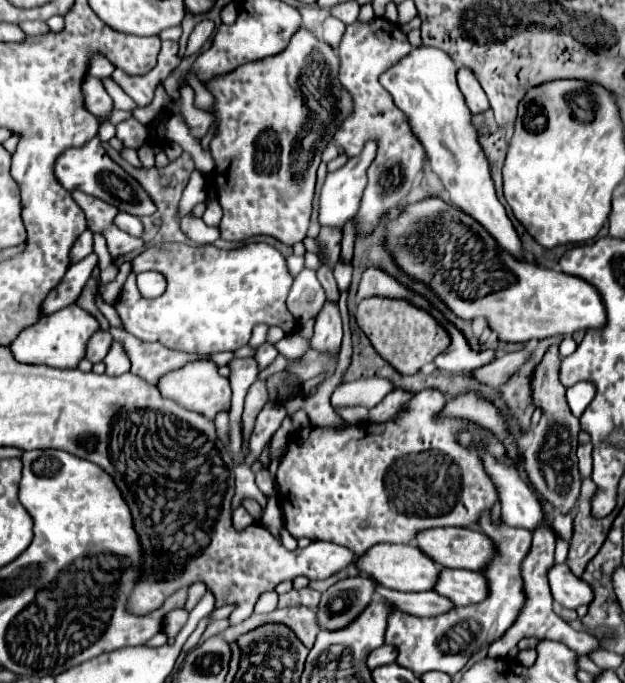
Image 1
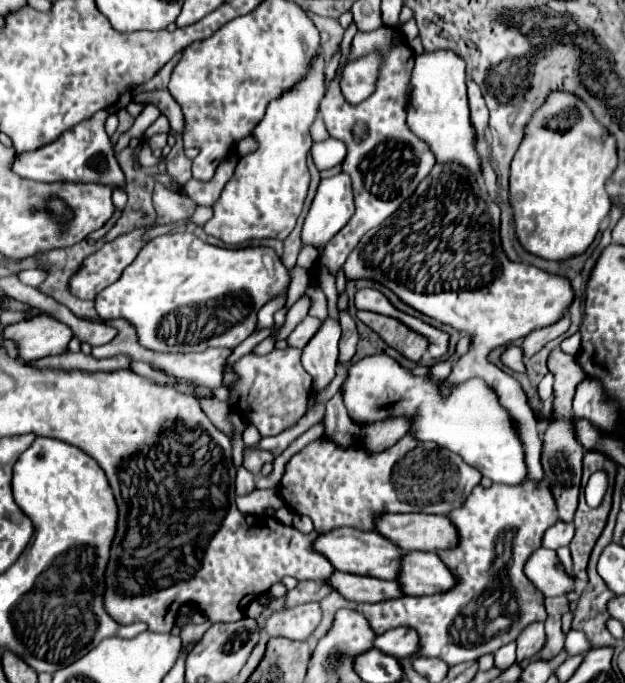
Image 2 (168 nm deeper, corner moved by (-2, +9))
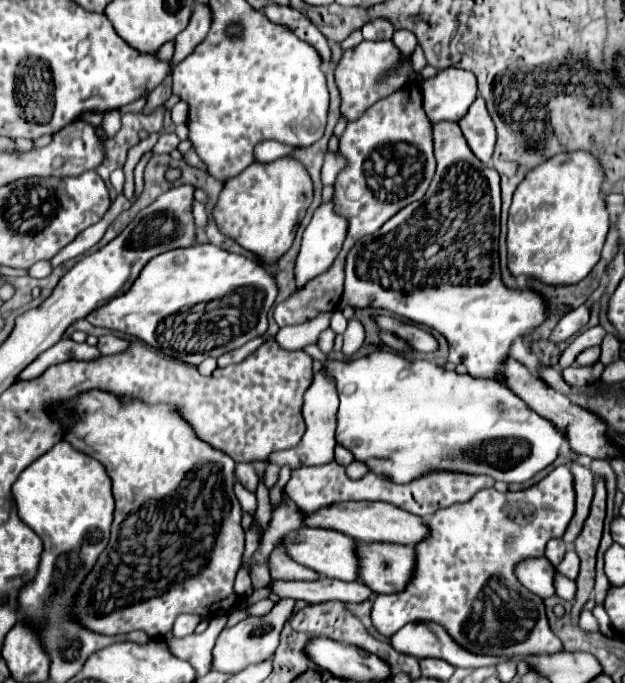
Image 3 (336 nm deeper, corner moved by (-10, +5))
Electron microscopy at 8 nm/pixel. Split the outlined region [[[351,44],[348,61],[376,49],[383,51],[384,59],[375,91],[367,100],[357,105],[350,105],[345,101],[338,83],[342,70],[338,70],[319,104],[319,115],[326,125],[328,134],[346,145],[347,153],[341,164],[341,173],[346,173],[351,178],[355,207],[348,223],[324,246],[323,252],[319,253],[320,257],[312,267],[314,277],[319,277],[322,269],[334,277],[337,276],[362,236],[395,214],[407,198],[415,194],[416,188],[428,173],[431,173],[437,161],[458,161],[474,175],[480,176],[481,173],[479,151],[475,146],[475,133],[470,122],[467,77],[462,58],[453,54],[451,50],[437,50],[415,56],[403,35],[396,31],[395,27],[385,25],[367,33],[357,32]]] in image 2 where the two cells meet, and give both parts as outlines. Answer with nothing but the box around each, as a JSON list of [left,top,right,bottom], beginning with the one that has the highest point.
[[312,25,437,277],[407,50,480,176]]

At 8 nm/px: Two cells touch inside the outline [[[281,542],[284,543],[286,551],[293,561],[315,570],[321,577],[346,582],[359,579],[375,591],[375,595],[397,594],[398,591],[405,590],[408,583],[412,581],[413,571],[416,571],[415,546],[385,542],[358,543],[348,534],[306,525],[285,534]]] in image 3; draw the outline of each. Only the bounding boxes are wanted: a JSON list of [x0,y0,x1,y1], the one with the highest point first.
[[284,526,359,582],[357,543,416,595]]

